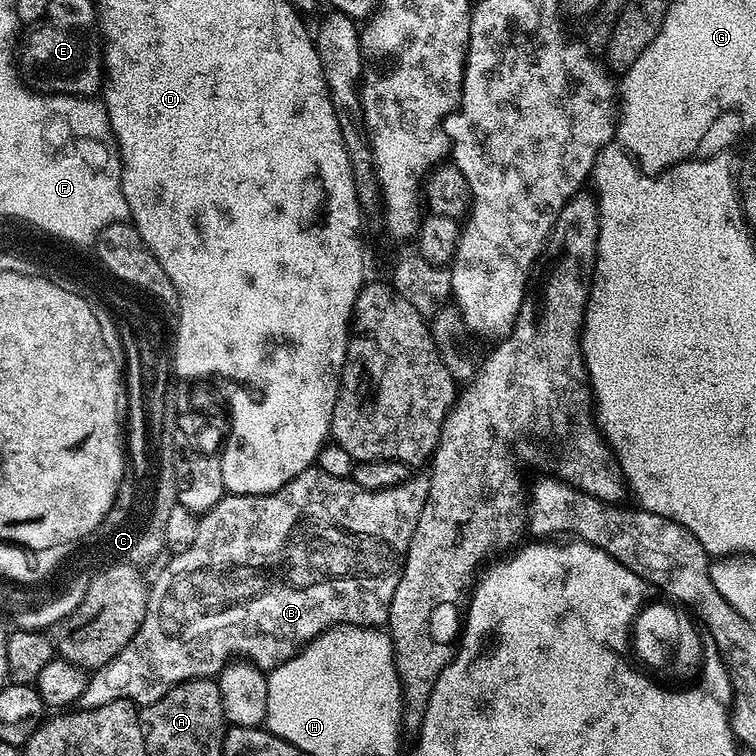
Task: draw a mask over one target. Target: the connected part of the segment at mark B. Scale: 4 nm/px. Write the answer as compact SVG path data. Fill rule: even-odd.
M313 466L308 468L302 474L298 474L290 482L286 482L286 486L279 488L277 492L271 492L265 496L253 496L247 502L241 503L244 504L240 508L240 512L236 512L232 516L232 525L228 528L228 508L227 503L221 502L216 505L215 508L210 512L203 513L199 517L199 528L197 530L197 536L194 538L191 550L188 550L179 557L180 560L180 572L176 572L175 563L168 563L164 569L162 569L158 575L155 577L155 582L151 585L150 595L148 597L148 613L144 619L144 625L140 627L139 639L144 640L144 644L148 648L152 648L157 644L160 649L157 652L132 652L133 650L125 650L119 652L112 661L109 662L104 668L95 669L94 674L89 675L88 685L86 690L82 694L79 705L84 708L97 708L98 706L104 706L109 702L114 702L118 700L131 700L134 704L144 707L154 703L158 698L162 698L162 694L166 694L173 685L180 684L185 680L195 680L197 677L215 677L223 668L224 665L229 663L233 658L247 658L252 661L253 664L263 665L264 661L264 640L276 640L276 644L272 644L268 648L268 652L272 656L280 655L280 658L289 657L296 655L304 645L310 643L316 636L321 636L323 632L328 628L334 628L341 624L359 624L361 628L375 628L377 626L384 626L388 623L388 611L390 610L390 602L394 598L394 590L398 590L398 582L402 578L402 570L404 569L404 559L406 554L410 550L410 538L414 538L414 526L418 526L418 518L422 514L422 506L426 506L428 501L428 491L430 490L430 482L428 481L428 476L422 474L422 476L416 476L416 474L409 475L407 480L401 481L400 484L390 486L389 488L382 488L380 490L366 490L362 486L358 486L352 481L351 478L344 479L342 477L335 477L333 474L324 473L320 467Z

